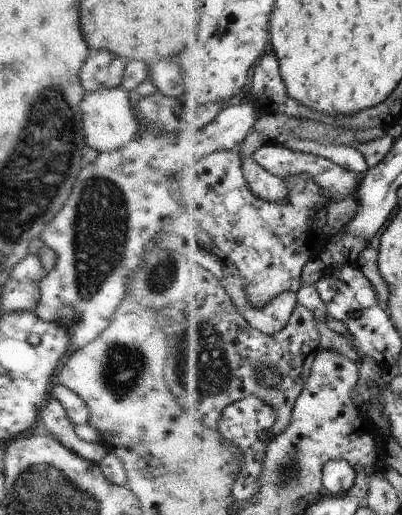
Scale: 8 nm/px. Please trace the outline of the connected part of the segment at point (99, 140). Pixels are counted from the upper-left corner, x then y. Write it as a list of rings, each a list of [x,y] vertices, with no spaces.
[[[122,86],[95,94],[86,94],[81,101],[81,112],[86,145],[99,153],[115,152],[123,148],[127,142],[134,139],[137,126],[140,125],[131,109],[129,92]]]

